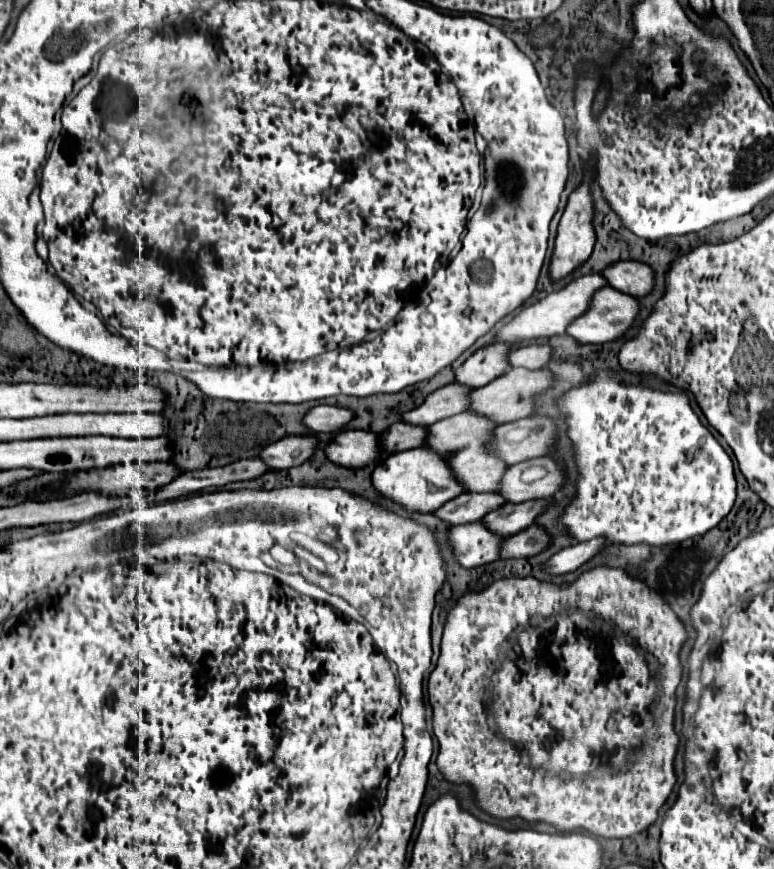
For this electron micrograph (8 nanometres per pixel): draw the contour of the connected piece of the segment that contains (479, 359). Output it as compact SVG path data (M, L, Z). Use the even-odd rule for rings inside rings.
M494 344L476 350L454 376L456 384L464 384L468 388L486 386L492 378L500 376L508 368L508 344Z

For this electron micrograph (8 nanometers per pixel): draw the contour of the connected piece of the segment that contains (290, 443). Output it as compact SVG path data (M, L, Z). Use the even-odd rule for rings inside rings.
M284 436L278 442L264 446L258 458L274 470L300 466L314 452L316 440L310 436Z

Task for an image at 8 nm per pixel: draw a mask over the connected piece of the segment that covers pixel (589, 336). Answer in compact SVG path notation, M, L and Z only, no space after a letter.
M602 286L594 292L594 296L590 300L590 308L566 326L566 334L572 336L574 340L578 340L580 344L604 344L604 342L610 342L610 340L622 336L634 322L636 314L638 314L638 302L634 296L618 292L610 286Z

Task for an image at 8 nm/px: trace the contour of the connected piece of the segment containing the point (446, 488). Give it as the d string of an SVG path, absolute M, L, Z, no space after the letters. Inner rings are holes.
M414 448L406 452L396 452L394 456L386 456L372 472L372 486L386 500L406 508L408 512L434 512L444 502L462 494L462 486L454 480L446 460L438 458L434 452L424 448Z

